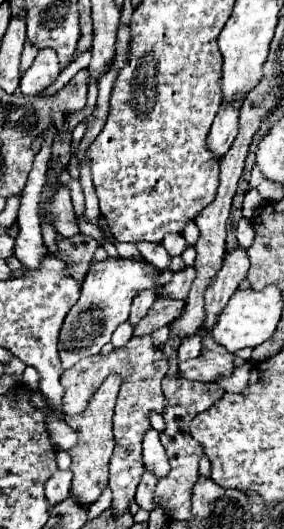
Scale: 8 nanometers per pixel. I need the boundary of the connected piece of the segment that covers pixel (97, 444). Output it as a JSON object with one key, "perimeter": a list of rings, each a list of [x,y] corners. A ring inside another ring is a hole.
{"perimeter":[[[108,376],[98,392],[90,398],[86,412],[76,414],[76,416],[64,416],[66,424],[78,432],[78,442],[68,450],[72,456],[72,496],[78,498],[78,502],[90,506],[104,486],[108,484],[108,462],[112,456],[112,446],[114,446],[114,434],[112,434],[112,414],[114,414],[114,404],[120,388],[120,376]]]}

